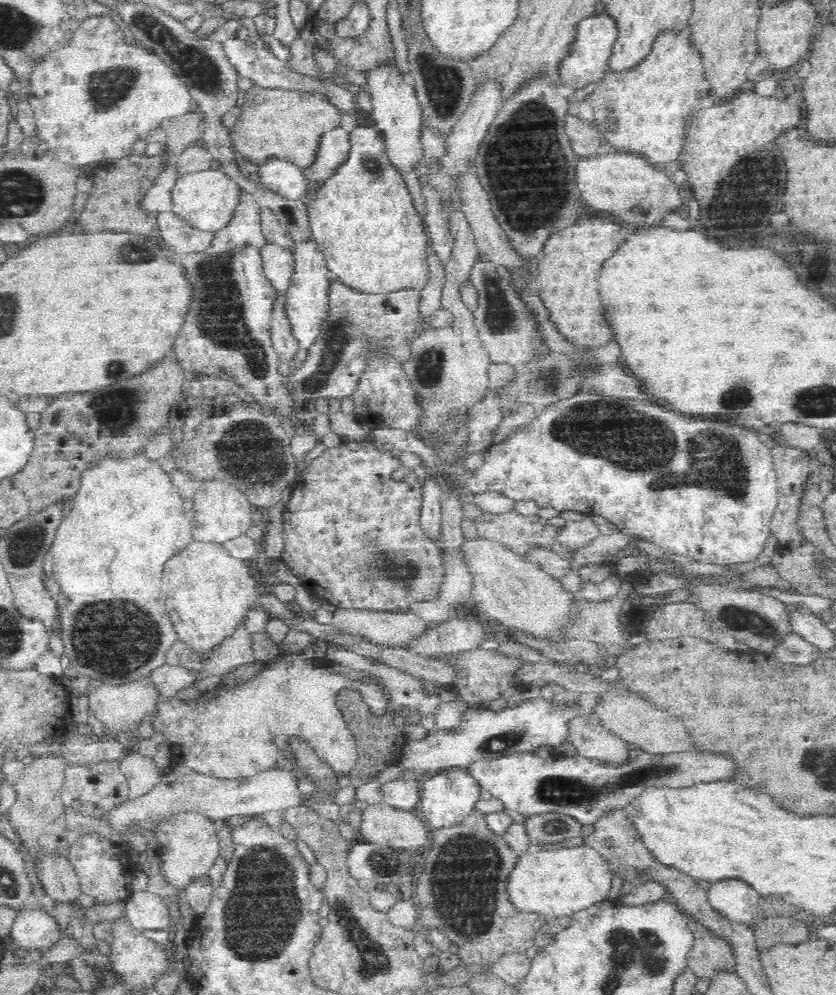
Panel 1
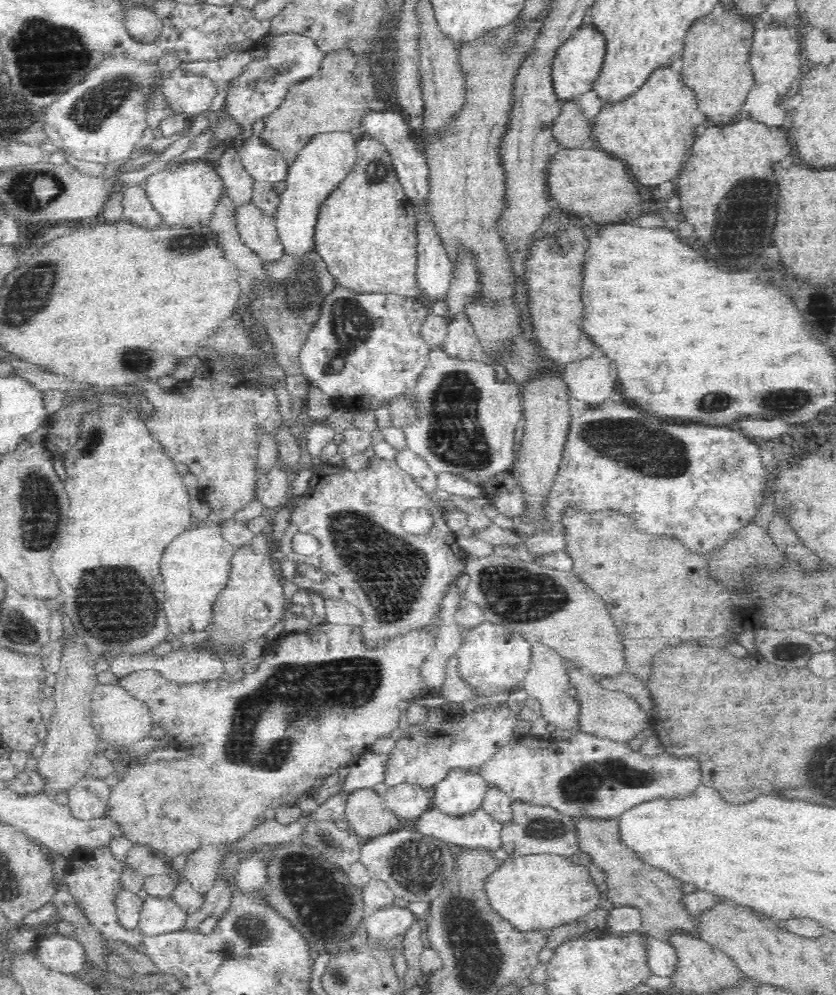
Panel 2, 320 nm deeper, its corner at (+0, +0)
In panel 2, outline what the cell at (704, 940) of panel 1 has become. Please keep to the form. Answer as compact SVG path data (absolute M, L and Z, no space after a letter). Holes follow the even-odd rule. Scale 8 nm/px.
M578 818L575 820L578 829L579 850L587 853L591 862L606 874L605 895L615 907L632 905L642 912L642 926L646 935L669 943L675 935L690 935L701 938L698 915L690 913L682 903L685 894L682 882L670 876L665 870L648 864L636 851L624 844L620 837L617 819Z

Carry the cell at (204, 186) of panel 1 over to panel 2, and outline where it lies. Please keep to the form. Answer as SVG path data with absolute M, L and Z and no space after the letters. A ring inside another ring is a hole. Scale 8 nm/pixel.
M202 160L184 162L180 166L170 166L146 179L143 184L154 208L164 217L168 226L193 230L209 224L220 196L225 192L225 184L215 168Z

